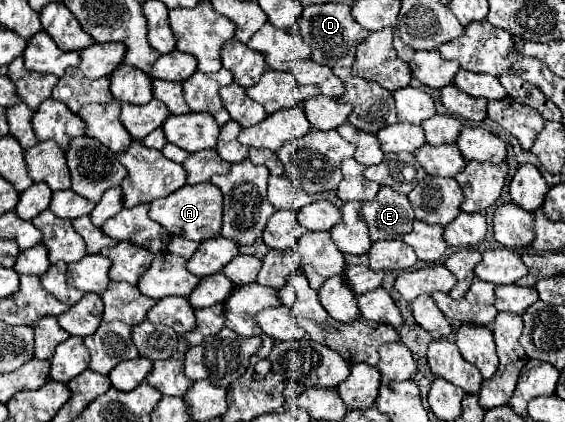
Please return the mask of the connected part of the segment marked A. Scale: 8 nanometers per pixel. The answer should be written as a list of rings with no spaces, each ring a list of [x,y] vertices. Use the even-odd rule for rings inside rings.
[[[199,183],[199,185],[183,185],[175,193],[155,199],[149,209],[149,217],[161,223],[169,233],[187,237],[191,241],[205,241],[211,239],[219,233],[221,229],[221,207],[223,207],[223,197],[219,187],[213,183]]]

